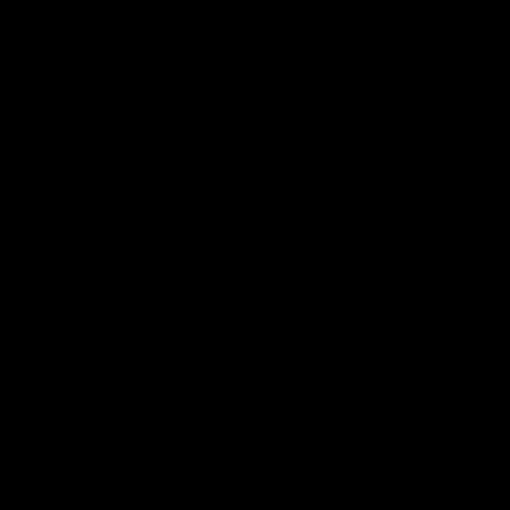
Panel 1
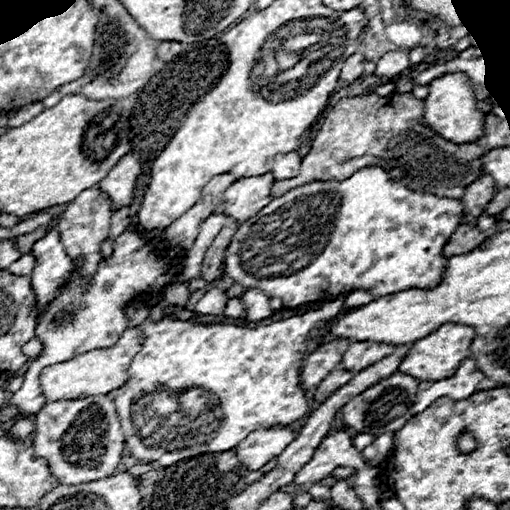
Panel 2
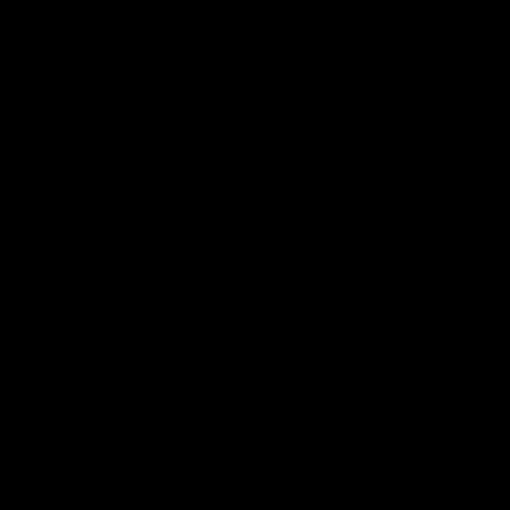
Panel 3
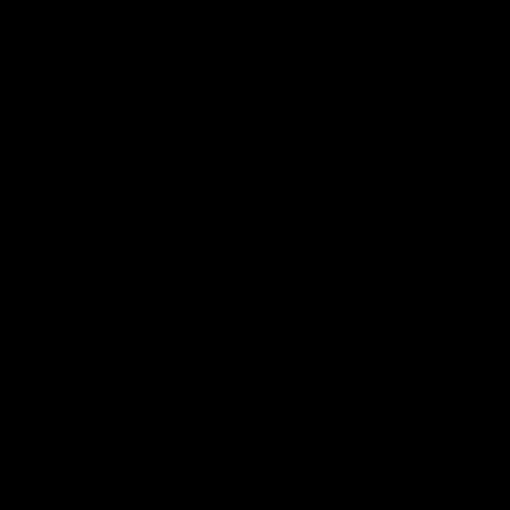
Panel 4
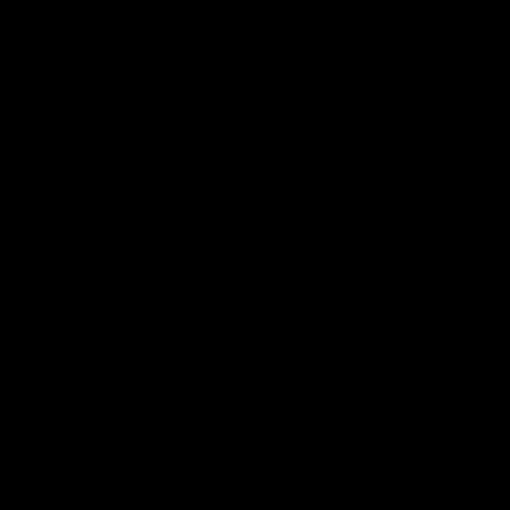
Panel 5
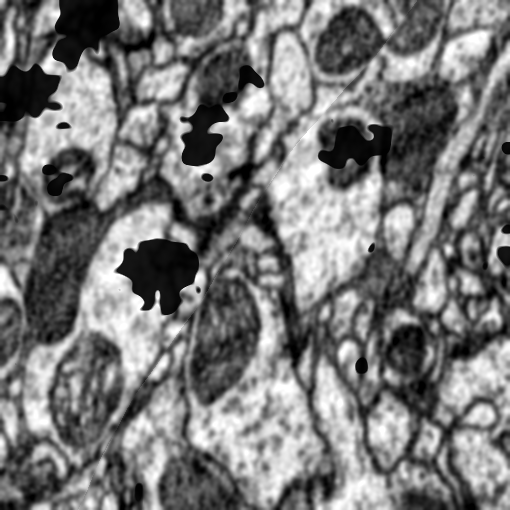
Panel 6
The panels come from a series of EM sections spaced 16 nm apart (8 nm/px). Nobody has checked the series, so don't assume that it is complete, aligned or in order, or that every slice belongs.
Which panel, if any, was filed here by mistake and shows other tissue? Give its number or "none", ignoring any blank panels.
none

